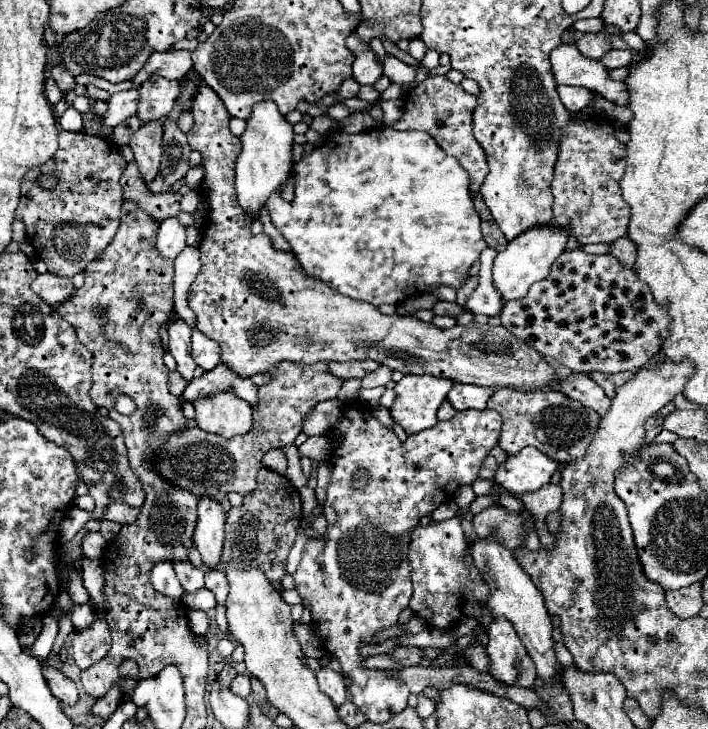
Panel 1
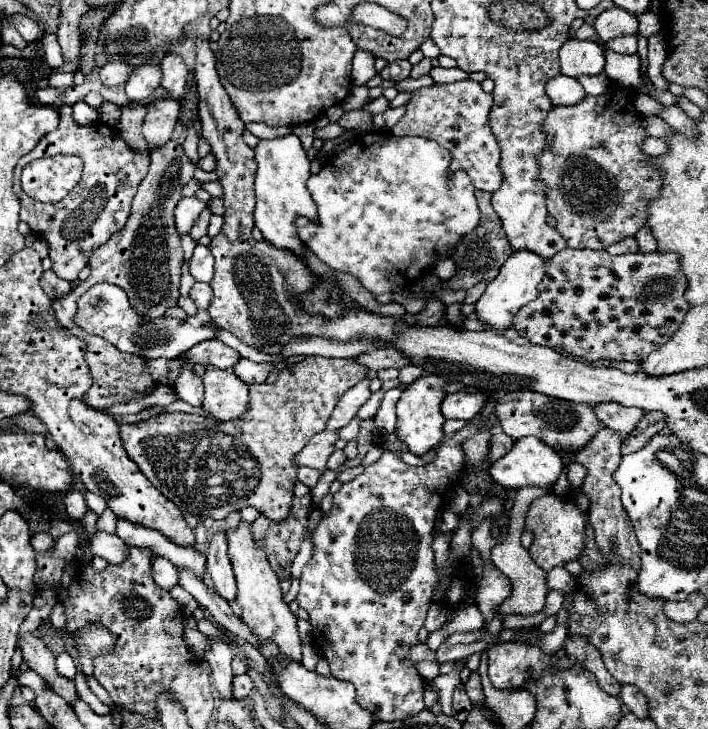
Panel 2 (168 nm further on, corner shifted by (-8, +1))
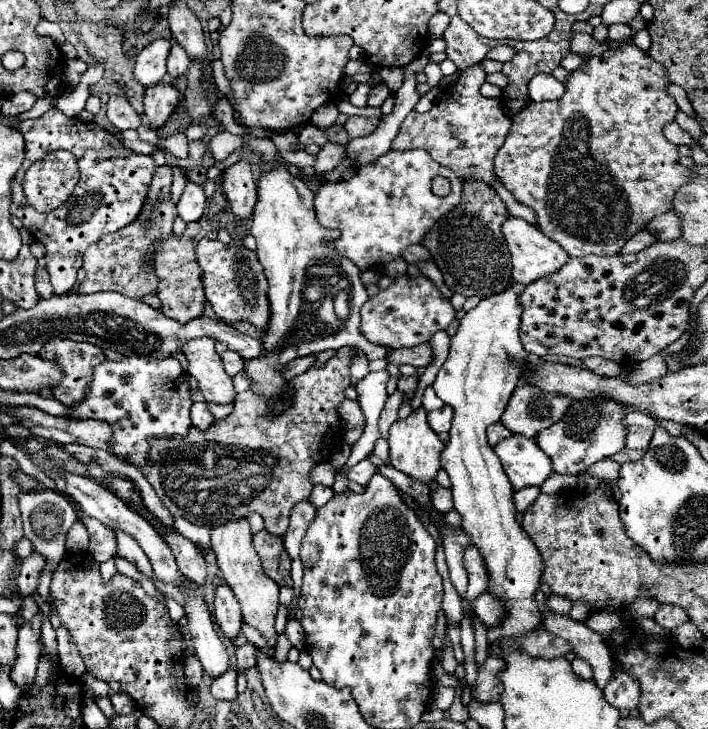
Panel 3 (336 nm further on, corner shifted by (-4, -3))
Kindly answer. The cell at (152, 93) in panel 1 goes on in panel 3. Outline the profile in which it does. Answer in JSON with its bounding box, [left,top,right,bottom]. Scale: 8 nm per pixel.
[167,42,191,78]

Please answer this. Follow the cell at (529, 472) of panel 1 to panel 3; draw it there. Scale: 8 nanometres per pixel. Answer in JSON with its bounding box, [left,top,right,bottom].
[495,436,553,490]

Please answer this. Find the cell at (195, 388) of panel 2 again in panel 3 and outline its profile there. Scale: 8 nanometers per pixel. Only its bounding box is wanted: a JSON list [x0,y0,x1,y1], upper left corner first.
[191,402,215,430]

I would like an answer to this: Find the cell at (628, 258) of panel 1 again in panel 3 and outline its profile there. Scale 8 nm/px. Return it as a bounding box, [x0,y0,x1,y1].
[647,212,681,242]

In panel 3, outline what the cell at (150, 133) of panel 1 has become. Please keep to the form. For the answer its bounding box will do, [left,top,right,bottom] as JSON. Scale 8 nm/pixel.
[143,82,179,130]

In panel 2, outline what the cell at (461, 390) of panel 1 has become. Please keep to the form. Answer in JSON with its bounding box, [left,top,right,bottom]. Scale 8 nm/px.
[441,392,485,422]

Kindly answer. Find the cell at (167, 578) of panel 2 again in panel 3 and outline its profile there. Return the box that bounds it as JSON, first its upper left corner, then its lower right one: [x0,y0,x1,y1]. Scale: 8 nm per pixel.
[115,530,155,580]

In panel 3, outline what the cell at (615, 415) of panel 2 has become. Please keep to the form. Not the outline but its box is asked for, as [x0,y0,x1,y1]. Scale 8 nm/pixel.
[625,412,657,450]

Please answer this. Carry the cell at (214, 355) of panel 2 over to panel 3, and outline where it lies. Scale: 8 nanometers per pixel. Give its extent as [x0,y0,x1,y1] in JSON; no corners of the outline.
[219,348,245,376]

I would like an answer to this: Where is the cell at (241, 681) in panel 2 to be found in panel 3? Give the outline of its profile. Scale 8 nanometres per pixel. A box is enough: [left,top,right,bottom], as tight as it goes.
[211,670,237,700]

